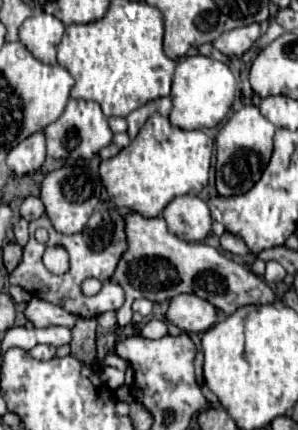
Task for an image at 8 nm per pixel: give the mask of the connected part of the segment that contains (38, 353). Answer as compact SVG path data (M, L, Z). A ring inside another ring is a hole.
M35 346L29 350L29 354L35 358L35 360L51 360L55 356L57 348L55 346Z

